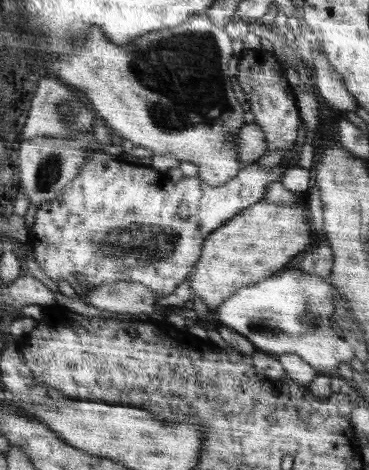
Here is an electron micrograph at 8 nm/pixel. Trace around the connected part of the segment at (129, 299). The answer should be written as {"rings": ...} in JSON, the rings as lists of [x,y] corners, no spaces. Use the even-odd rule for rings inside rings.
{"rings":[[[108,282],[84,291],[81,297],[86,303],[100,310],[115,313],[144,313],[151,315],[157,310],[155,300],[157,293],[142,284],[132,282]]]}

